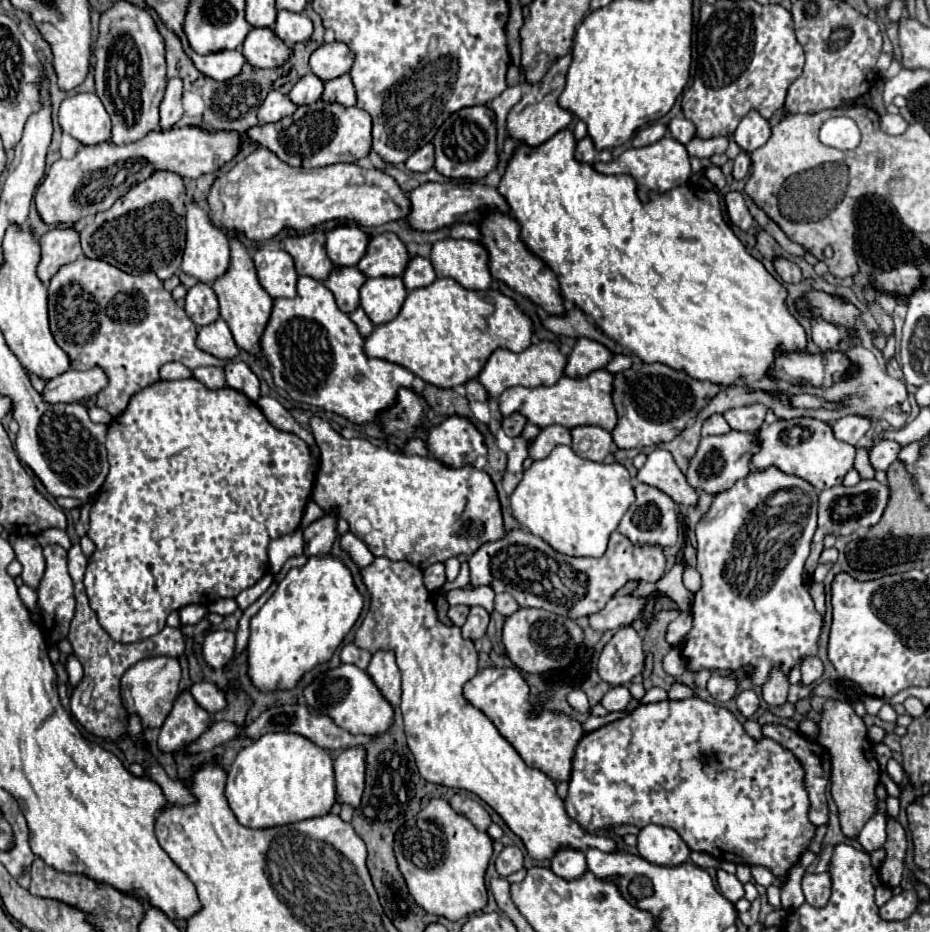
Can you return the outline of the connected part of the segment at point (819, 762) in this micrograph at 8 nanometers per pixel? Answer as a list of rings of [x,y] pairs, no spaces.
[[[765,725],[763,735],[777,741],[799,759],[805,771],[805,789],[809,793],[809,805],[811,805],[809,821],[813,825],[825,825],[829,819],[825,791],[831,777],[831,763],[827,751],[819,743],[805,739],[801,733],[791,731],[787,727]]]

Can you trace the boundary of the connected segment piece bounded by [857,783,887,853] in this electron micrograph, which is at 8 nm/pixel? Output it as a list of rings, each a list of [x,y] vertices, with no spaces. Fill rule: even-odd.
[[[879,783],[875,795],[877,795],[877,811],[875,811],[875,815],[867,821],[867,825],[863,827],[861,835],[857,837],[859,843],[863,845],[863,849],[865,849],[867,853],[883,847],[885,837],[887,837],[887,835],[885,835],[885,827],[887,827],[887,815],[885,815],[885,813],[887,813],[887,805],[885,805],[887,791],[885,791],[885,785],[883,785],[883,783]]]

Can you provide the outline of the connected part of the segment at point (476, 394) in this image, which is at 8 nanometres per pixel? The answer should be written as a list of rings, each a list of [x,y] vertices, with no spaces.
[[[471,379],[465,383],[465,397],[469,401],[487,401],[487,391],[477,379]]]

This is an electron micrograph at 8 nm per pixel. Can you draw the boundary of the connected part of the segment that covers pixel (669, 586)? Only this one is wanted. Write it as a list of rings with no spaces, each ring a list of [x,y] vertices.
[[[677,563],[677,565],[673,565],[671,571],[667,571],[667,575],[659,583],[649,583],[647,589],[643,589],[643,583],[639,583],[631,595],[645,597],[653,591],[661,591],[661,593],[667,593],[667,597],[671,597],[679,605],[679,611],[689,611],[691,603],[693,603],[693,593],[685,589],[681,575],[683,575],[683,565]]]

